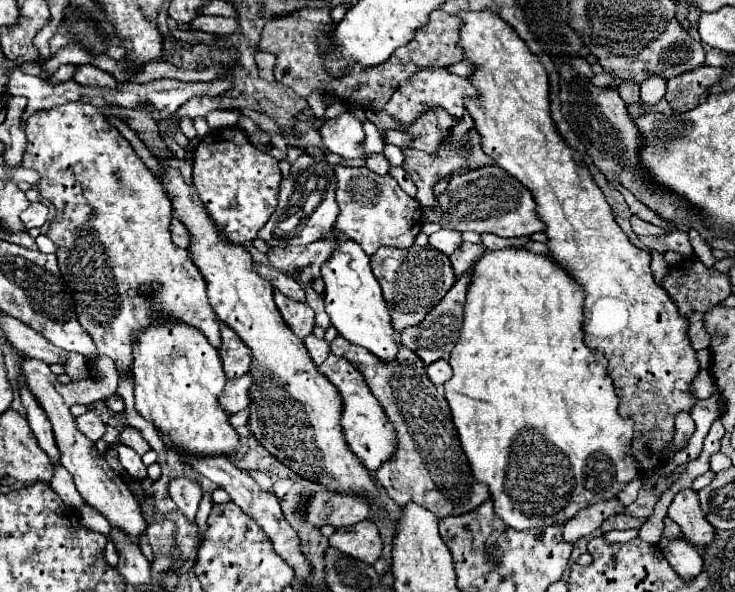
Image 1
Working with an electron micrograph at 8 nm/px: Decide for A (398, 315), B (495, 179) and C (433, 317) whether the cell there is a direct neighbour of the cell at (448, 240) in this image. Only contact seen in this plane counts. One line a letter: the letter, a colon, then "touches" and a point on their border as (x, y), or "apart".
A: touches (440, 251)
B: touches (452, 230)
C: apart

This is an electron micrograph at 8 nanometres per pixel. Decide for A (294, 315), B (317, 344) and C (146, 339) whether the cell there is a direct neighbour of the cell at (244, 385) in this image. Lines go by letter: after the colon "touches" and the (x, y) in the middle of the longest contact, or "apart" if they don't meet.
A: apart
B: apart
C: touches (220, 399)

